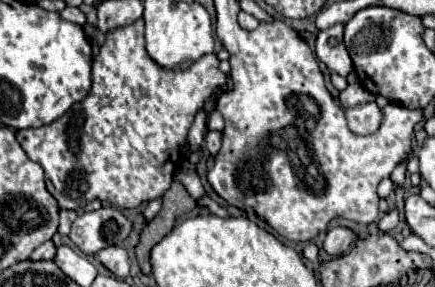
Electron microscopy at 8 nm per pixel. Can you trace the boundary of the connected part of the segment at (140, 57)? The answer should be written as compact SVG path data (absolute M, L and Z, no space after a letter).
M138 19L132 25L106 33L106 41L92 65L90 93L58 121L36 129L16 131L16 141L32 161L42 165L46 173L46 187L58 201L60 209L78 211L94 199L106 201L118 209L134 209L140 203L158 199L168 191L176 173L174 169L180 165L180 153L186 145L194 113L218 87L226 87L226 75L218 69L214 53L204 55L184 71L162 69L146 53L144 21Z

